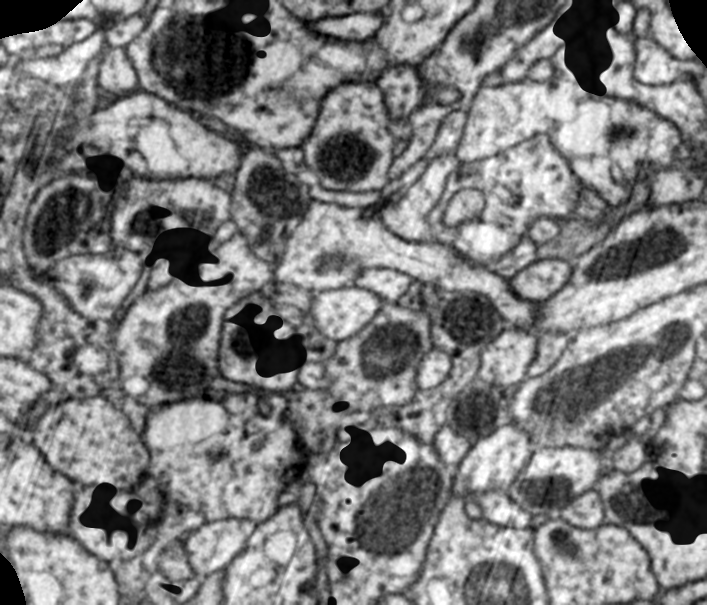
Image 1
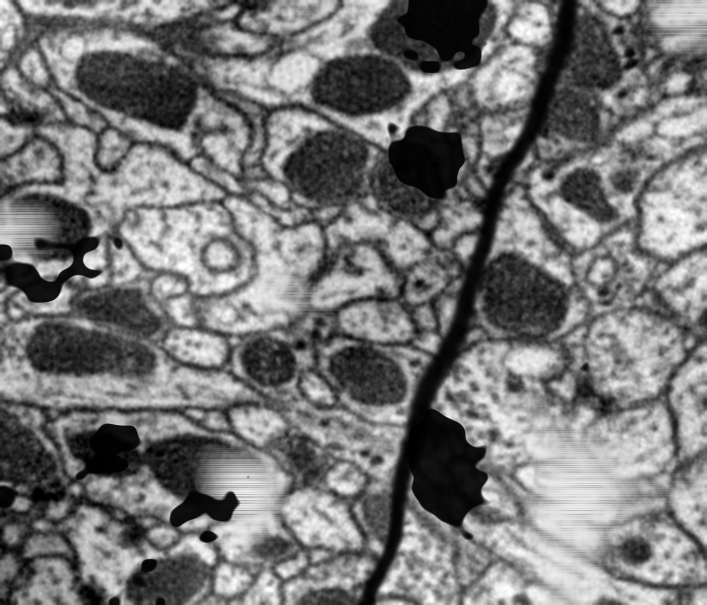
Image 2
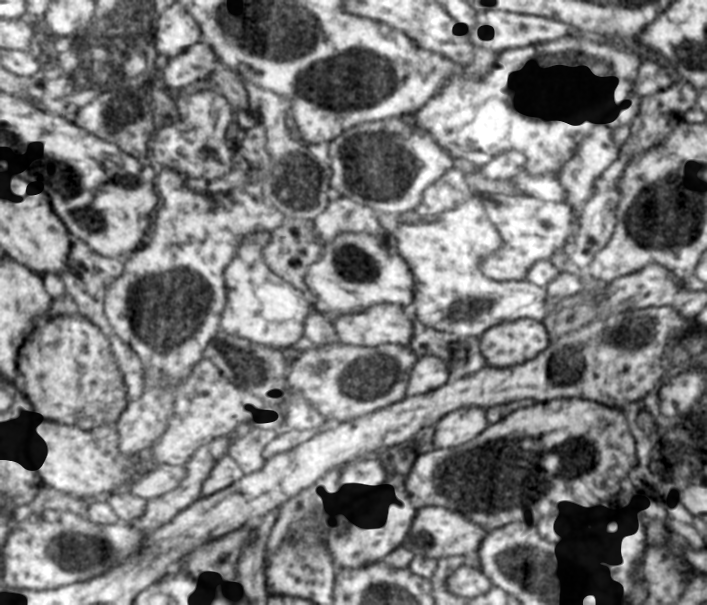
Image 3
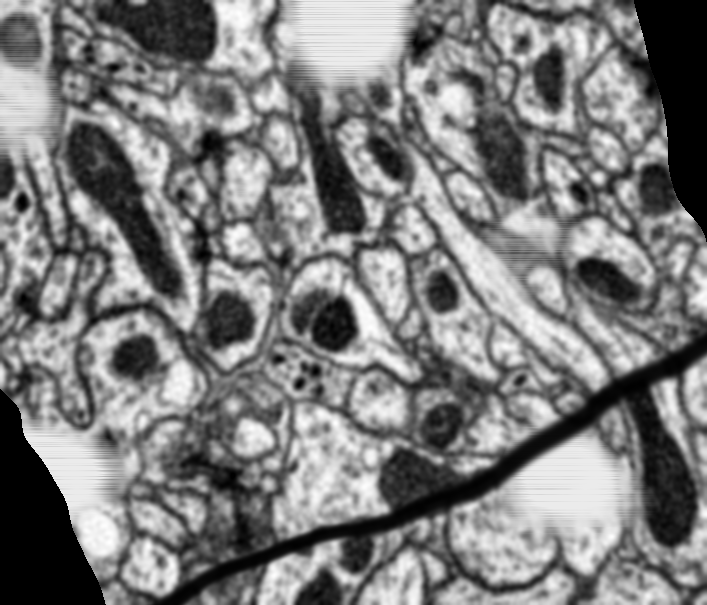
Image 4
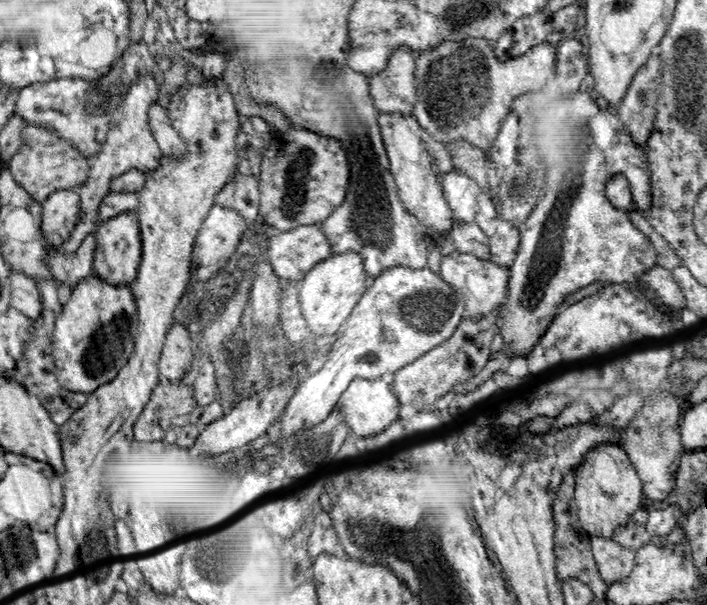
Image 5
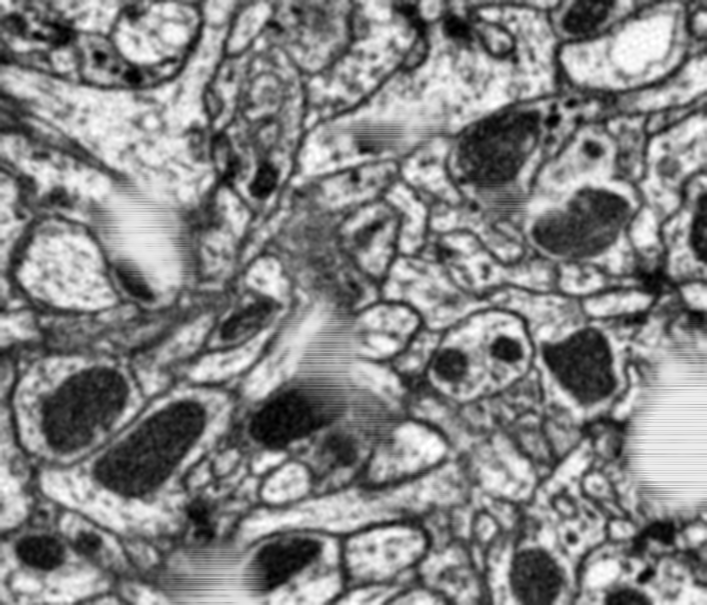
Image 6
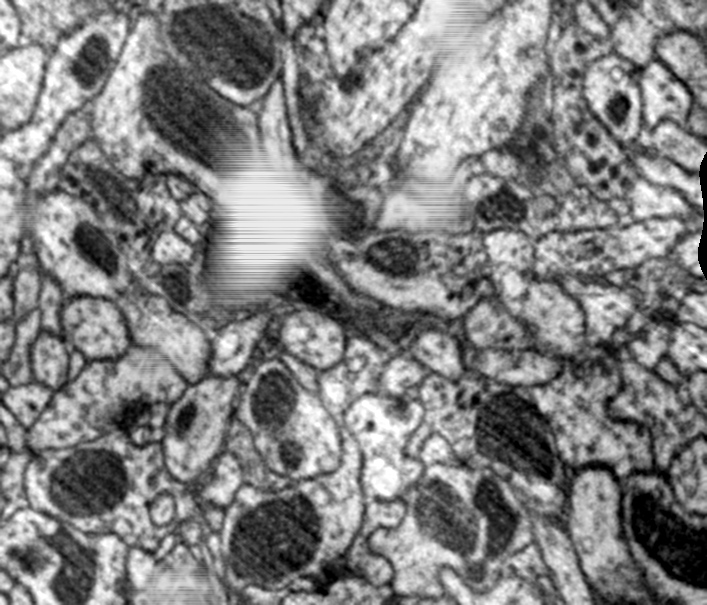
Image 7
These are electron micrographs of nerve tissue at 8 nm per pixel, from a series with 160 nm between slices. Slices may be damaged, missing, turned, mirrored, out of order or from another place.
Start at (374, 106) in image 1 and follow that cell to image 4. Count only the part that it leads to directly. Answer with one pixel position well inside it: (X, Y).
(239, 298)

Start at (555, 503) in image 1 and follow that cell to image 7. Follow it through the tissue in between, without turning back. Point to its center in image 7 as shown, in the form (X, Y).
(96, 327)

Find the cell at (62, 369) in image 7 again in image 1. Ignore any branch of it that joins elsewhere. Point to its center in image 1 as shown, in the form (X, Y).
(587, 511)

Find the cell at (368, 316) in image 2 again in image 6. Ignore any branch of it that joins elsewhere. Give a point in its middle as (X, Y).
(383, 330)

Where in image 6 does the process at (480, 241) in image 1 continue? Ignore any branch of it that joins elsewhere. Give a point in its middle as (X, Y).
(426, 169)

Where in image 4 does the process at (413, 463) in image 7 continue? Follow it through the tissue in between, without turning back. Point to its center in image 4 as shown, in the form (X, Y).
(279, 137)

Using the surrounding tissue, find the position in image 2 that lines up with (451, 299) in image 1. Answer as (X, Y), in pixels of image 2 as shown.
(272, 335)

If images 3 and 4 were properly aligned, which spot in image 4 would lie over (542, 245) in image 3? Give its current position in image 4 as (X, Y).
(255, 140)

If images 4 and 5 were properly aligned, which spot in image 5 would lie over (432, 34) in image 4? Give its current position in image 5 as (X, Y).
(204, 53)

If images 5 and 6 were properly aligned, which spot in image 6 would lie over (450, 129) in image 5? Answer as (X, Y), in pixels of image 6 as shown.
(542, 231)

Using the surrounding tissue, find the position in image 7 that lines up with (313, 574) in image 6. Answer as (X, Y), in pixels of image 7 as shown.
(92, 294)

